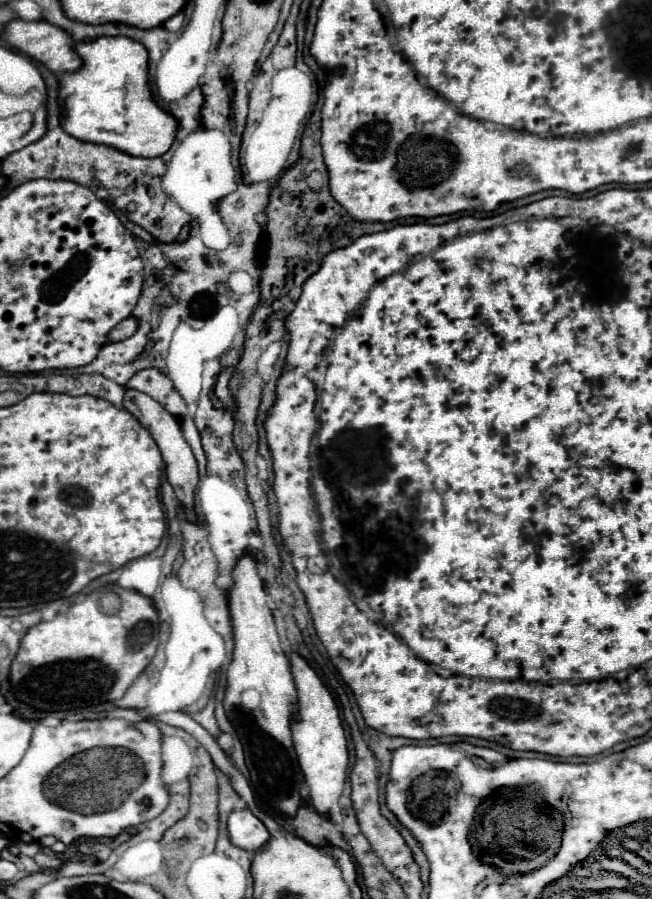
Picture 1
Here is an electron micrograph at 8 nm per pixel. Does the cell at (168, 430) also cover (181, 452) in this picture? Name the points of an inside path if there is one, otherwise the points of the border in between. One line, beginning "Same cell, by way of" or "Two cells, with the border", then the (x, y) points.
Same cell, by way of (171, 441)

